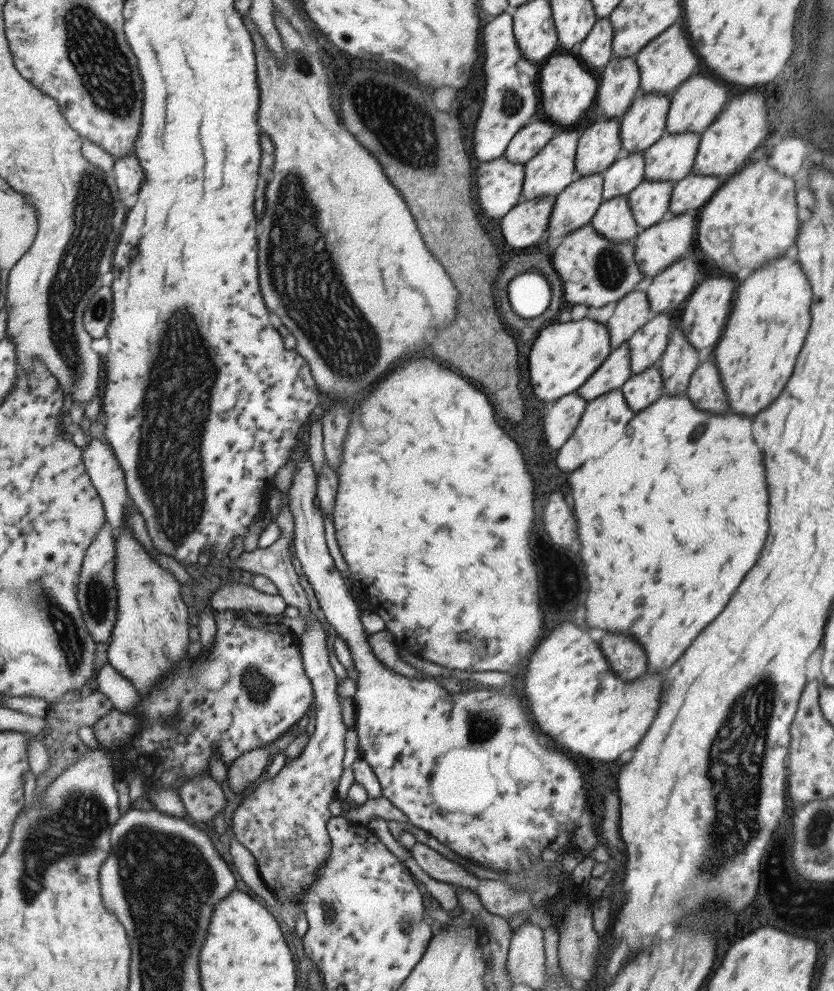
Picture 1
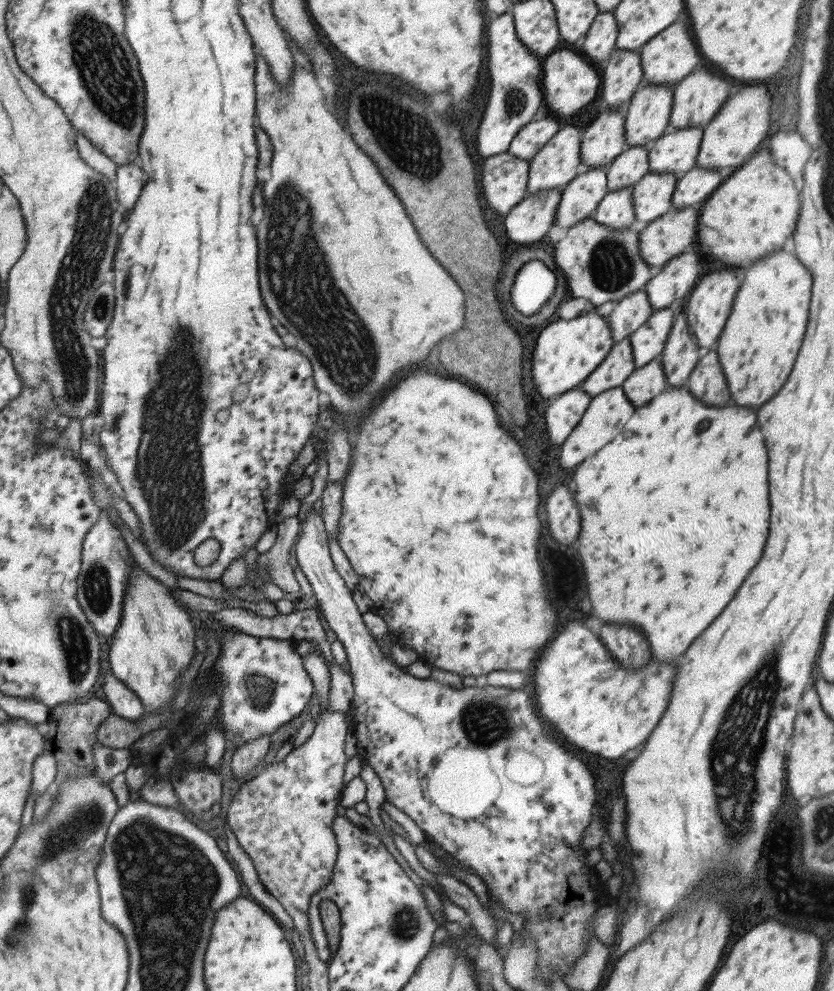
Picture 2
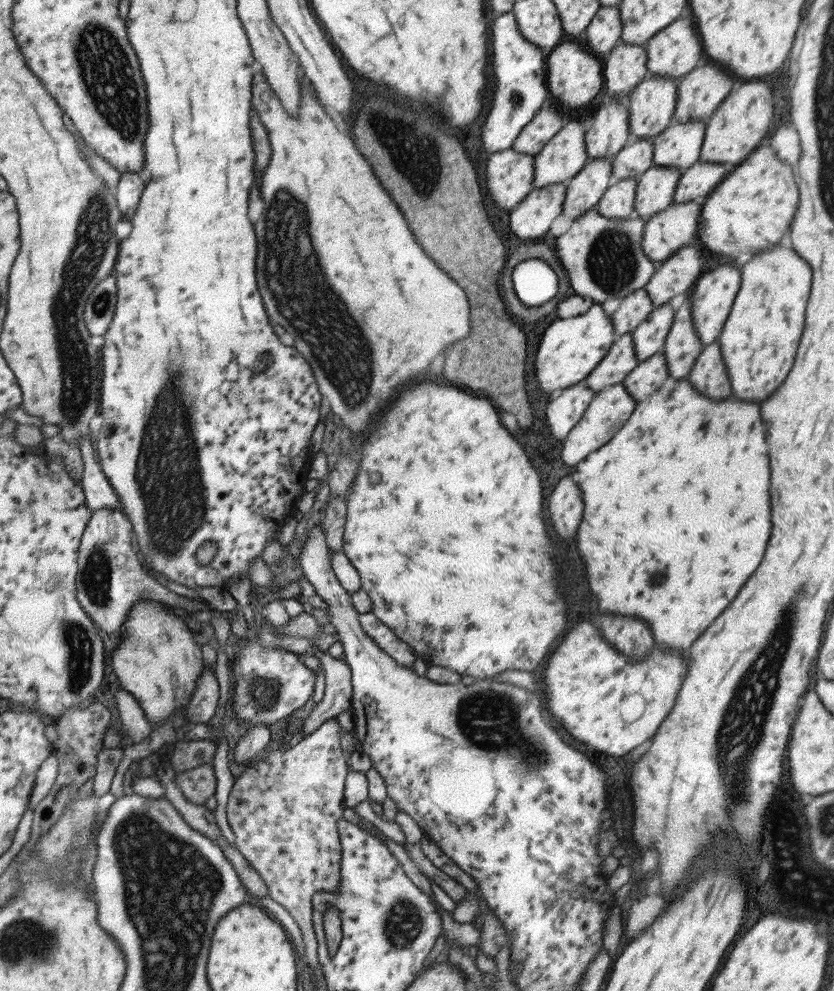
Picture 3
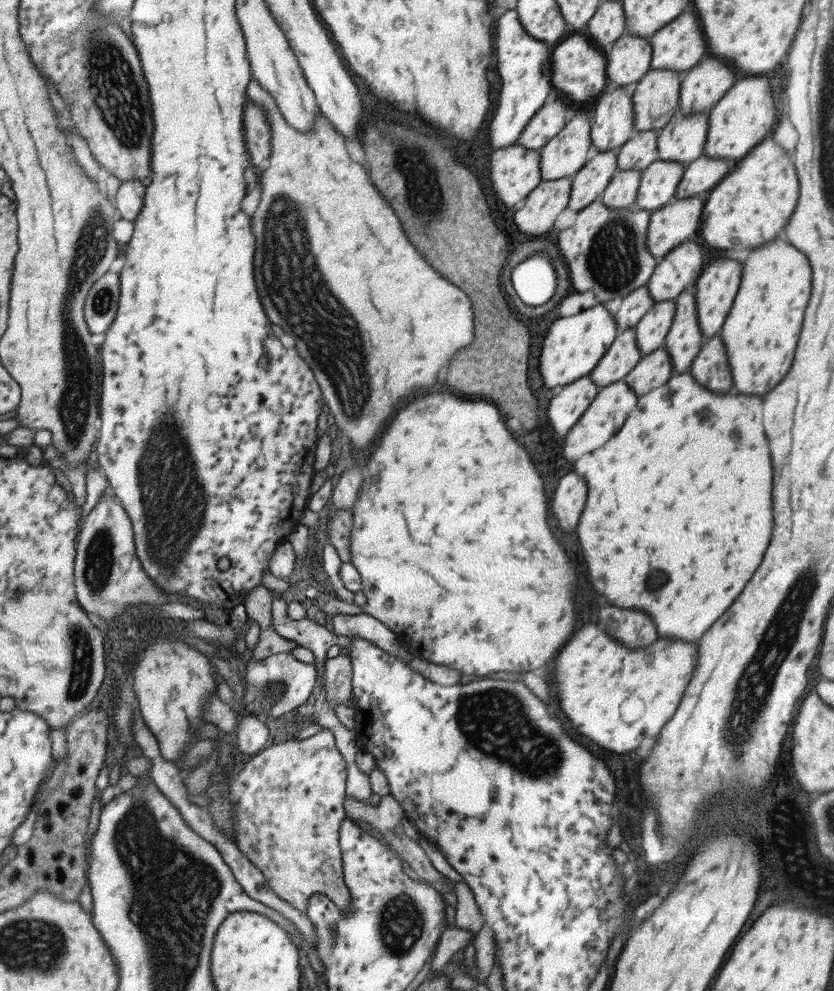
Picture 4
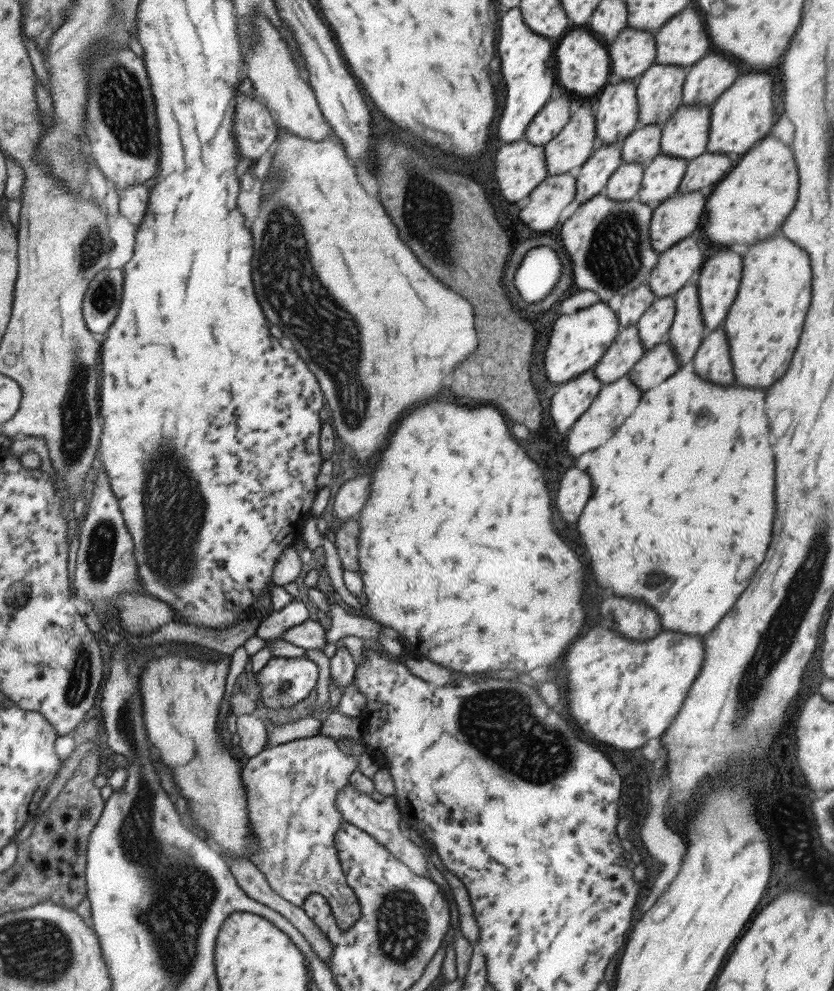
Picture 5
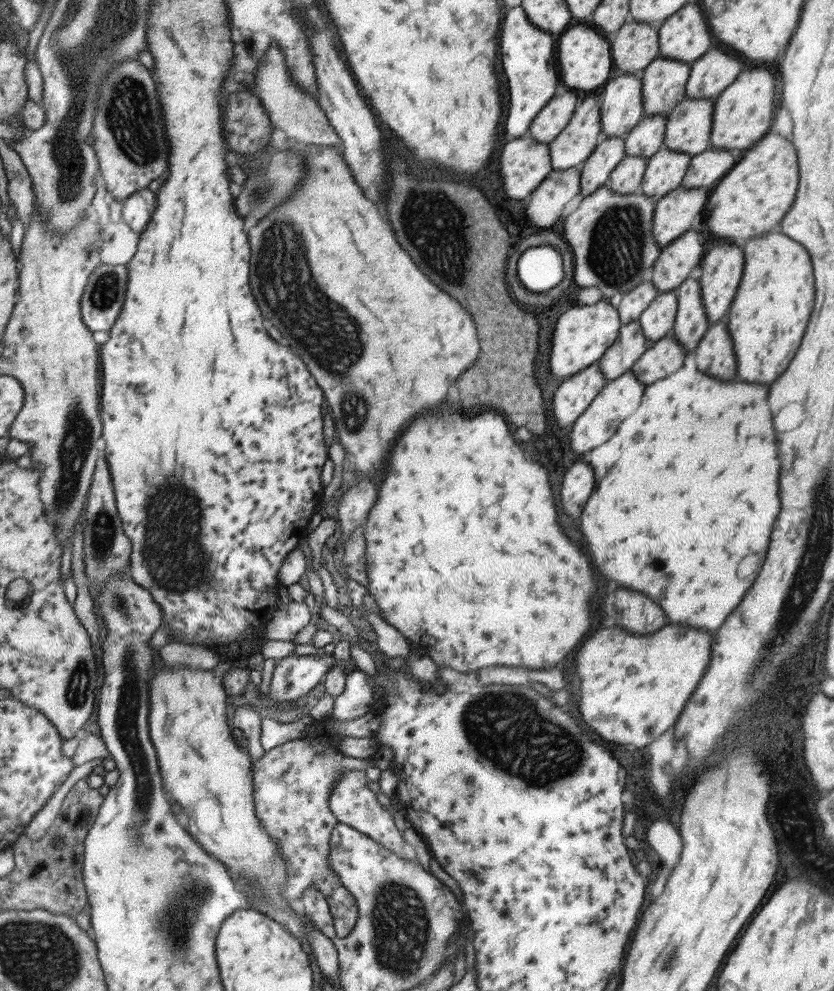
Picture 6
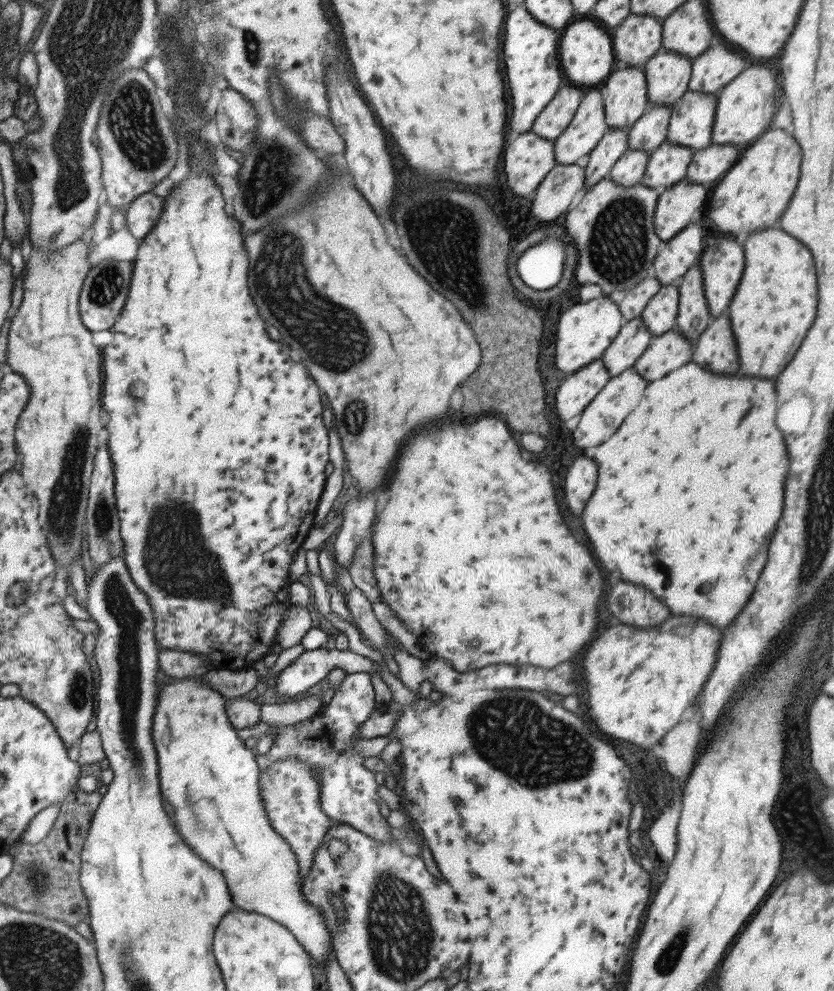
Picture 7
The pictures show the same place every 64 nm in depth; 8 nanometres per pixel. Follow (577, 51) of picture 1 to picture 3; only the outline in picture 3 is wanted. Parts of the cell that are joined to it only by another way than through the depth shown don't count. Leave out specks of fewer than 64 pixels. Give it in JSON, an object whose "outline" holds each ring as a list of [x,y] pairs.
{"outline":[[[600,6],[581,36],[591,54],[604,57],[620,40],[621,21],[614,6]]]}

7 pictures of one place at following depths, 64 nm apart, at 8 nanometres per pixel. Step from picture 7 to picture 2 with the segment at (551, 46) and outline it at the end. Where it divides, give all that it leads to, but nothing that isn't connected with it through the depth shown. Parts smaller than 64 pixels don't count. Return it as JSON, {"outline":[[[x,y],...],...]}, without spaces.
{"outline":[[[510,12],[497,15],[485,28],[489,92],[477,126],[477,152],[488,158],[506,152],[517,131],[543,106],[541,59],[533,56],[517,38]]]}

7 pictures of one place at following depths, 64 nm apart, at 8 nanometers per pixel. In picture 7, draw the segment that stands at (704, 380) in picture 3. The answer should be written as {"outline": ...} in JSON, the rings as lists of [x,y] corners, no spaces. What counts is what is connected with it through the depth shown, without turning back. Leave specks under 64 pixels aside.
{"outline":[[[726,313],[711,319],[696,338],[691,360],[697,366],[715,374],[733,374],[737,370],[735,340]]]}

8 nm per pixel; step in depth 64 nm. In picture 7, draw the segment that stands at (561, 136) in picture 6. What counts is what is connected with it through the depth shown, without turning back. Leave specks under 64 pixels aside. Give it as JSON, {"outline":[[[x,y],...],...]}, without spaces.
{"outline":[[[599,87],[585,89],[569,124],[553,140],[556,164],[581,163],[606,130]]]}

